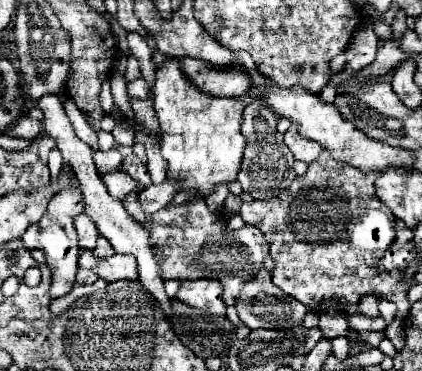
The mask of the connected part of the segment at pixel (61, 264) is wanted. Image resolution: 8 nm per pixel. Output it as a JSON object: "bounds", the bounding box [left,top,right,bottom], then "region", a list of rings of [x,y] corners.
{"bounds":[22,177,84,299],"region":[[[70,177],[70,187],[60,189],[48,203],[46,213],[42,215],[42,219],[34,225],[30,225],[26,229],[26,233],[22,235],[22,243],[28,249],[40,249],[46,253],[46,265],[52,271],[52,287],[50,287],[50,299],[62,297],[66,293],[72,291],[74,287],[74,277],[78,271],[78,257],[80,257],[80,247],[78,247],[78,237],[76,237],[76,229],[74,229],[74,217],[80,215],[84,211],[82,205],[82,193],[78,191],[76,179]]]}

